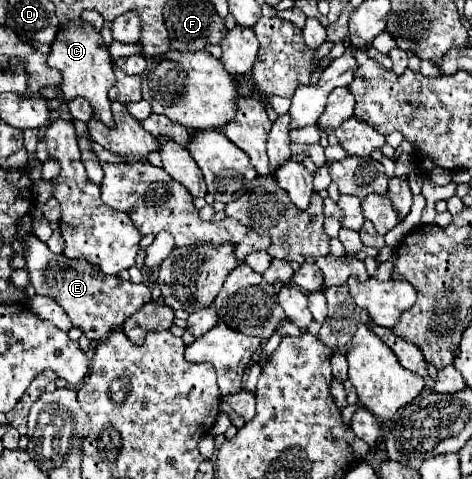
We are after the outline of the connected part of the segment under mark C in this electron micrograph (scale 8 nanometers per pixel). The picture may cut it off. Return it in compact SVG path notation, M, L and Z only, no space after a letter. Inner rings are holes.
M82 21L68 23L66 27L60 27L60 33L58 33L56 41L52 43L52 51L48 55L48 65L58 69L62 75L60 93L62 93L64 101L84 97L92 107L92 115L96 119L100 119L106 127L114 127L108 91L110 91L110 87L114 87L116 77L114 77L108 49L102 47L100 33L96 33L90 25L86 25Z

